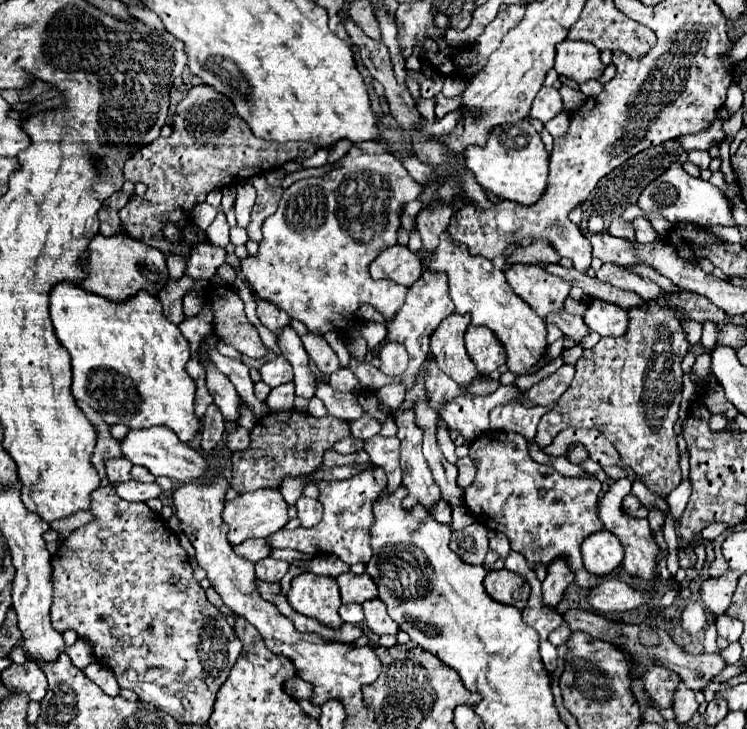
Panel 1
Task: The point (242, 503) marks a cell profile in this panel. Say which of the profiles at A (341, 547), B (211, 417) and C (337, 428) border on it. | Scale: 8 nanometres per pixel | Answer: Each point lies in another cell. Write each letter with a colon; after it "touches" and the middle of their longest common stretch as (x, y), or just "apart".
A: touches (274, 532)
B: apart
C: touches (258, 489)

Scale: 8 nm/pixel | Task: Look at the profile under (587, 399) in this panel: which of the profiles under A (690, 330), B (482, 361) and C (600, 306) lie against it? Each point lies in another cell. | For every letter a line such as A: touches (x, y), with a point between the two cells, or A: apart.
A: touches (682, 330)
B: apart
C: touches (624, 333)

